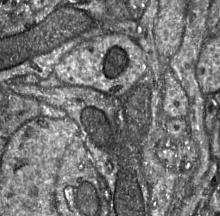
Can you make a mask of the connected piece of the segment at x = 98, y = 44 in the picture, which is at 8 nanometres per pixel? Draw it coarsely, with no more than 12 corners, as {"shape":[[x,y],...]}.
{"shape":[[105,32],[53,69],[117,98],[146,71],[141,46]]}

